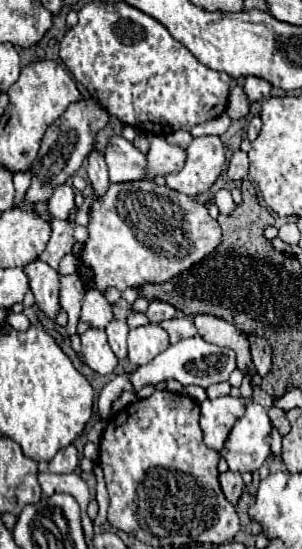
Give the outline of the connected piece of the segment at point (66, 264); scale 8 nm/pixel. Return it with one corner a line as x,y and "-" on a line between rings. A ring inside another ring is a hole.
66,254
60,262
58,272
60,274
76,274
76,270
78,270
78,258
74,254

